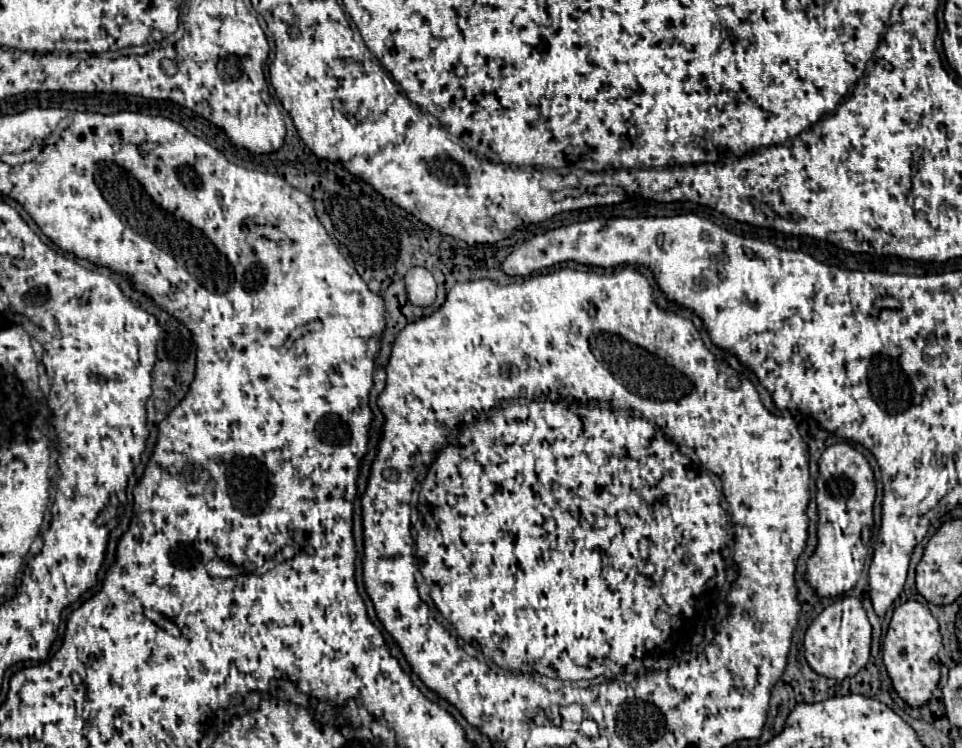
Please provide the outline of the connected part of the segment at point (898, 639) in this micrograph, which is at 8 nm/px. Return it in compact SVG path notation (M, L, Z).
M908 600L894 610L886 638L884 638L884 666L892 680L896 694L912 708L924 706L940 680L940 658L942 636L938 632L938 622L926 606L916 600Z

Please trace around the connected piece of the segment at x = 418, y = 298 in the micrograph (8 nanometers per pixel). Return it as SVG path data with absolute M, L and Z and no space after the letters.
M412 268L412 304L430 306L436 300L436 282L426 268Z

